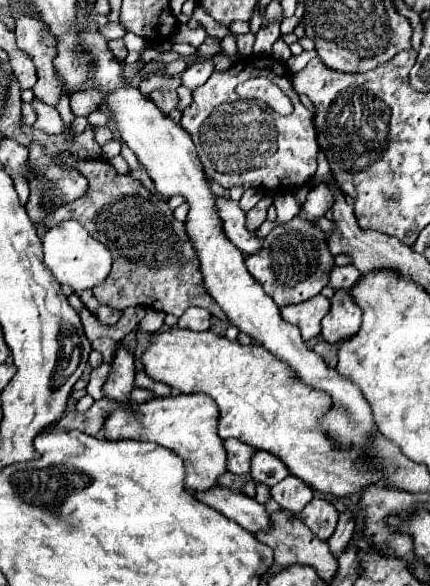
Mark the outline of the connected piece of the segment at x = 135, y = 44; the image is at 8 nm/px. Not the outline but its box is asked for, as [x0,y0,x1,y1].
[121,32,147,52]

